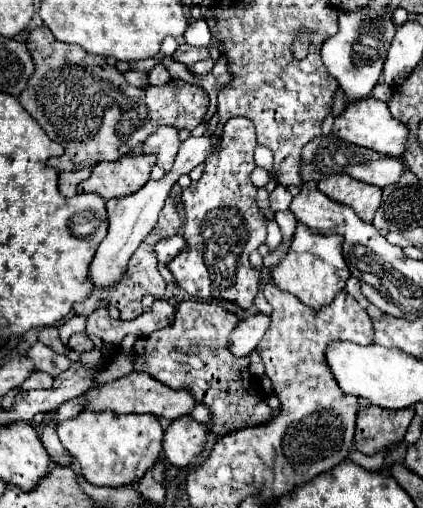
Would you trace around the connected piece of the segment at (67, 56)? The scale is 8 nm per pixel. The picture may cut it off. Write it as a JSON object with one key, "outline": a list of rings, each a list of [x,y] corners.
{"outline":[[[39,26],[29,32],[27,48],[33,56],[35,72],[27,88],[19,94],[19,102],[47,132],[47,136],[65,148],[65,154],[61,158],[49,162],[49,166],[57,168],[59,172],[95,166],[103,160],[119,160],[121,156],[129,154],[135,146],[143,144],[157,128],[175,126],[179,130],[181,128],[193,130],[203,122],[207,114],[207,94],[197,90],[193,84],[185,80],[169,80],[167,84],[161,86],[147,86],[147,88],[129,86],[123,74],[115,66],[107,64],[105,58],[91,56],[77,44],[65,44],[55,40],[47,26]]]}

